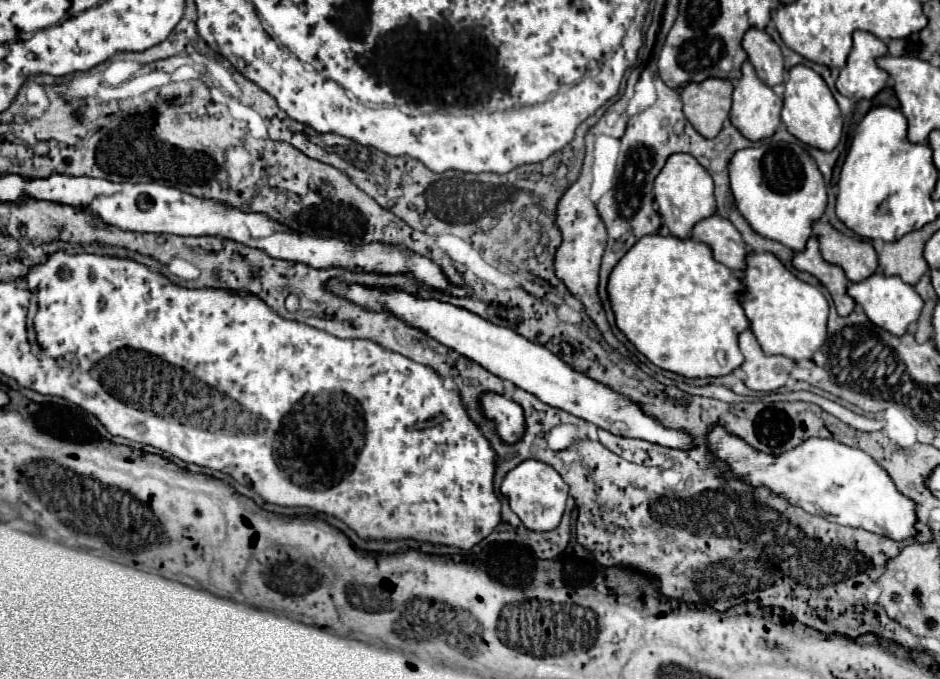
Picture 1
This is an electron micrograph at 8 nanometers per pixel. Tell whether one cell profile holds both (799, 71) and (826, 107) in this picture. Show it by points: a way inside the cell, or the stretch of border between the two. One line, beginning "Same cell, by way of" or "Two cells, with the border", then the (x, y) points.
Same cell, by way of (811, 77), (818, 104)

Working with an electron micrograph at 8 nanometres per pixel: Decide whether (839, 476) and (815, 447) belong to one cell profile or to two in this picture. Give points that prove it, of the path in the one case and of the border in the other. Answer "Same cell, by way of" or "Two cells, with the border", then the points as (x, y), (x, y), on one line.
Same cell, by way of (829, 461)

